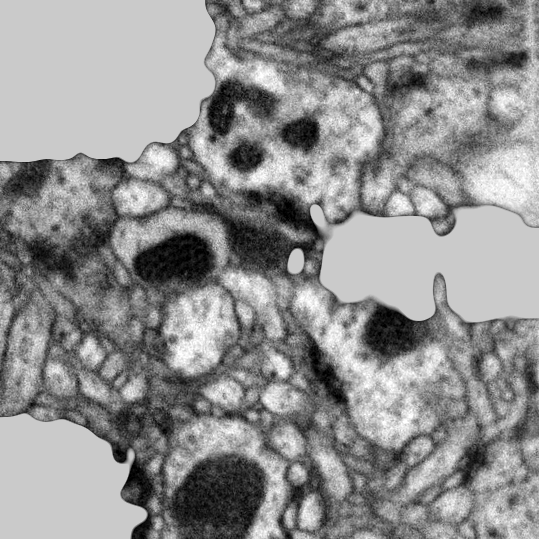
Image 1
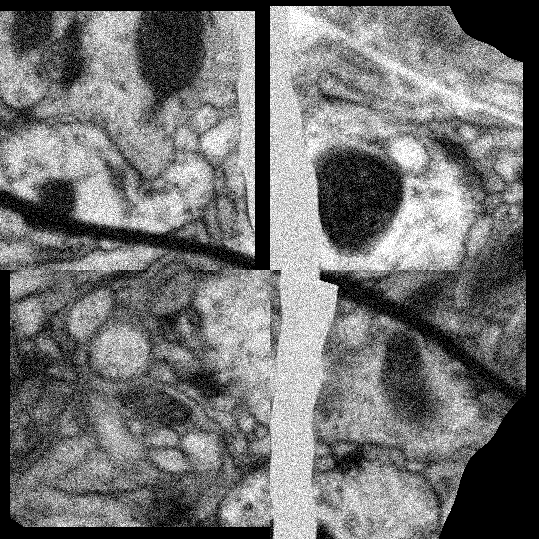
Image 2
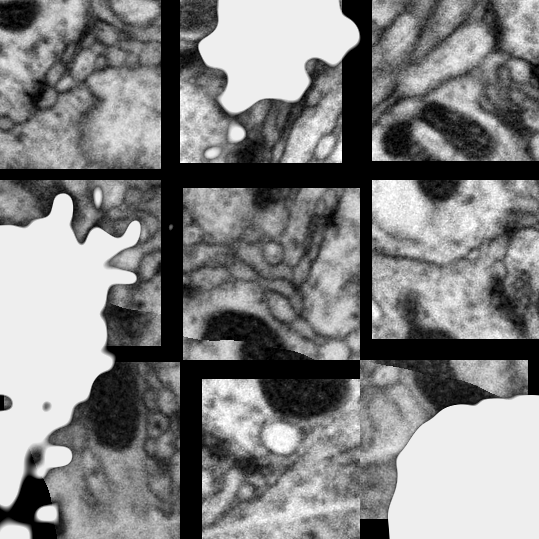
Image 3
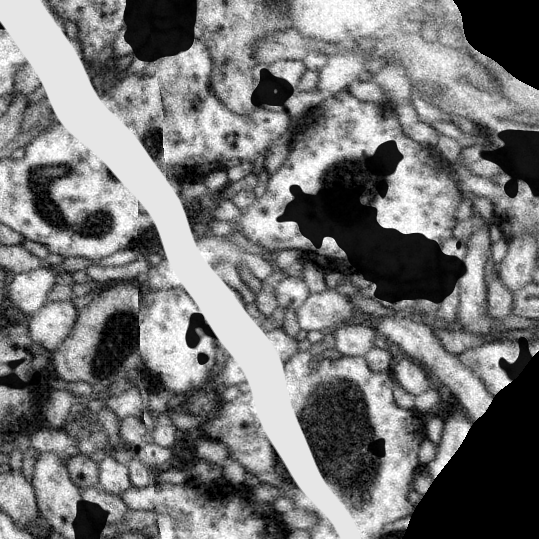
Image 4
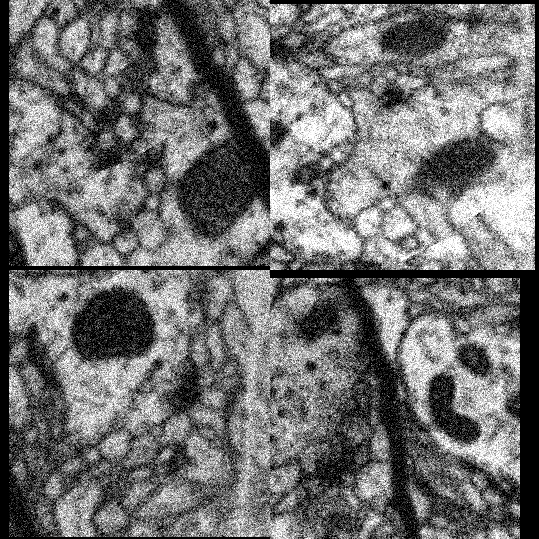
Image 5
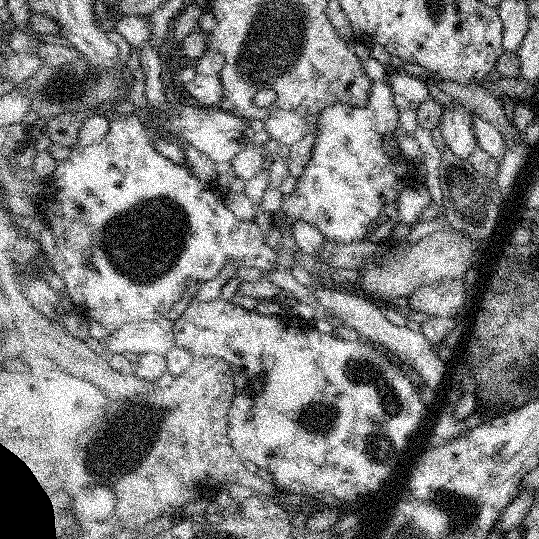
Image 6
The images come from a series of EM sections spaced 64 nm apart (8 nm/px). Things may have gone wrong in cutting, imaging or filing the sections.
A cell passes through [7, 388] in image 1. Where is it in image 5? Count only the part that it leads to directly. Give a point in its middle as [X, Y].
[275, 538]

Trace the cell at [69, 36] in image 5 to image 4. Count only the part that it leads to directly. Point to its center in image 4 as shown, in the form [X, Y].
[114, 477]

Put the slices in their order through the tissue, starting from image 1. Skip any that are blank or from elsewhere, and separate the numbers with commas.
1, 4, 5, 6, 2, 3

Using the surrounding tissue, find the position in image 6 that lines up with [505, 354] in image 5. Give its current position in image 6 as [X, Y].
[355, 460]

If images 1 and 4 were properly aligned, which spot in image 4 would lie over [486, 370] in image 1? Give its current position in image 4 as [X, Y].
[445, 151]

